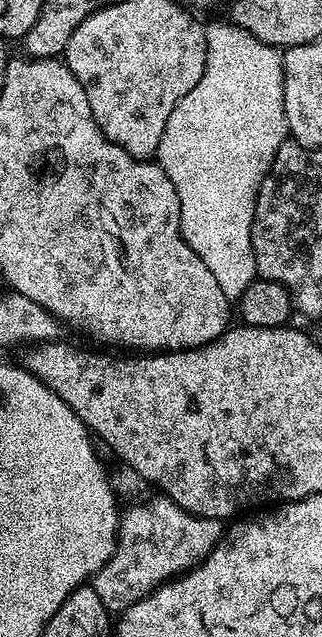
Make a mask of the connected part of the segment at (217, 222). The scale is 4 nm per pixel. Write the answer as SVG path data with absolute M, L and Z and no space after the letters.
M235 24L208 26L205 34L205 70L203 79L179 99L155 158L156 164L175 183L179 195L181 238L207 263L207 271L215 275L215 283L227 299L239 299L258 276L251 227L257 202L257 192L269 174L271 163L279 147L287 140L285 104L283 103L283 75L285 62L280 48L255 39Z

